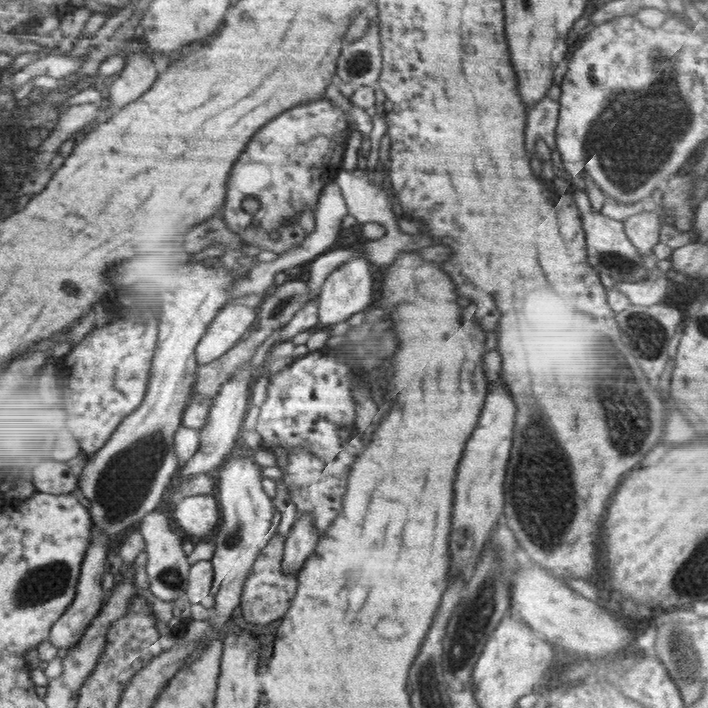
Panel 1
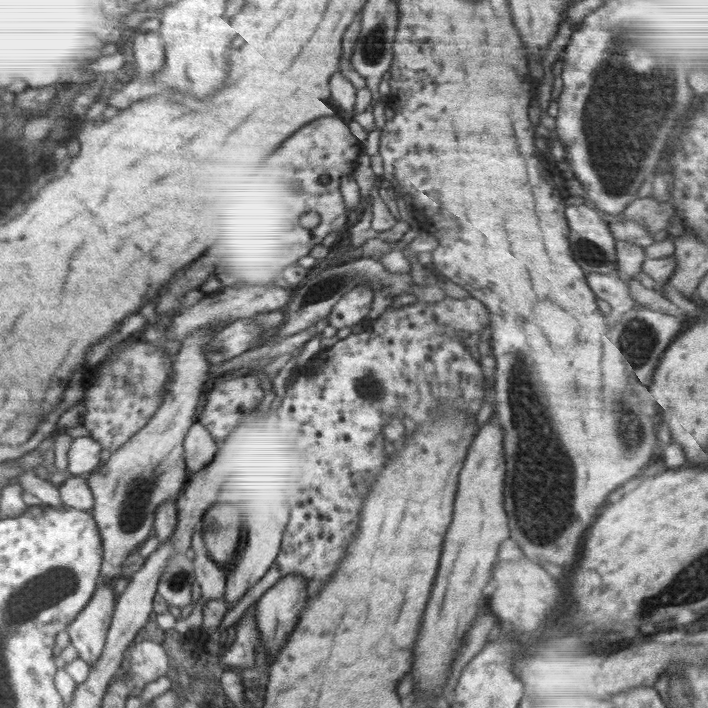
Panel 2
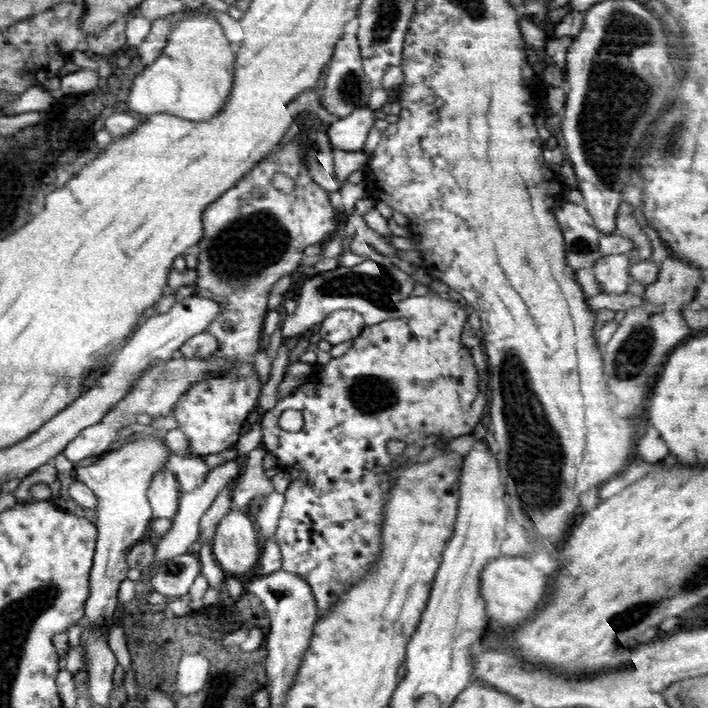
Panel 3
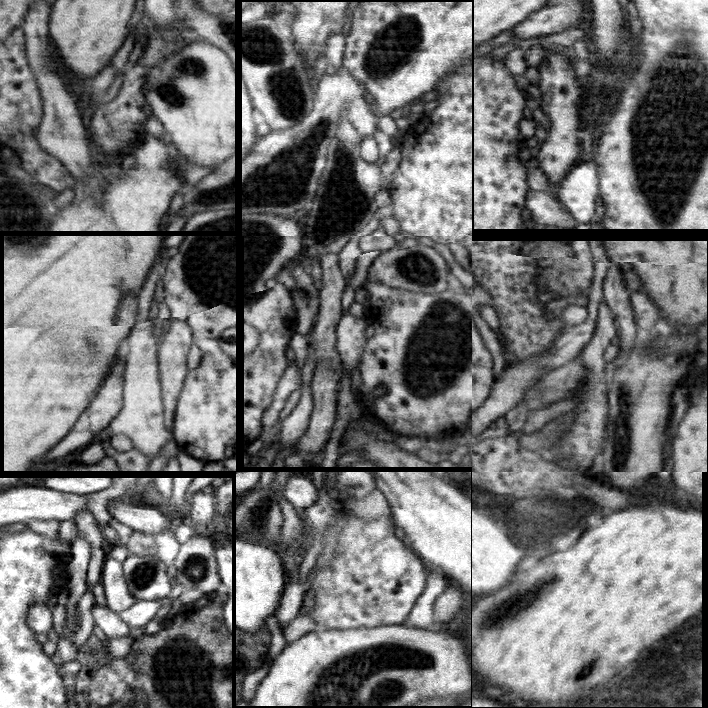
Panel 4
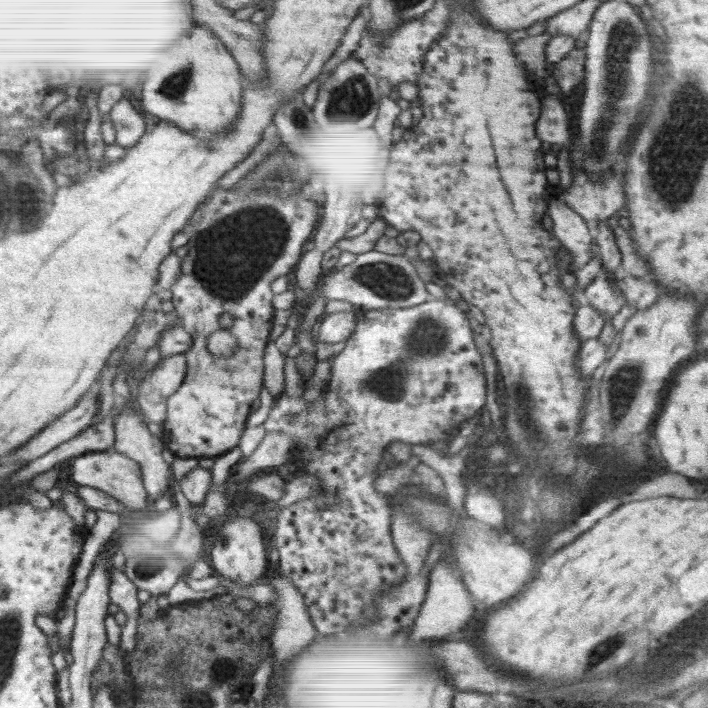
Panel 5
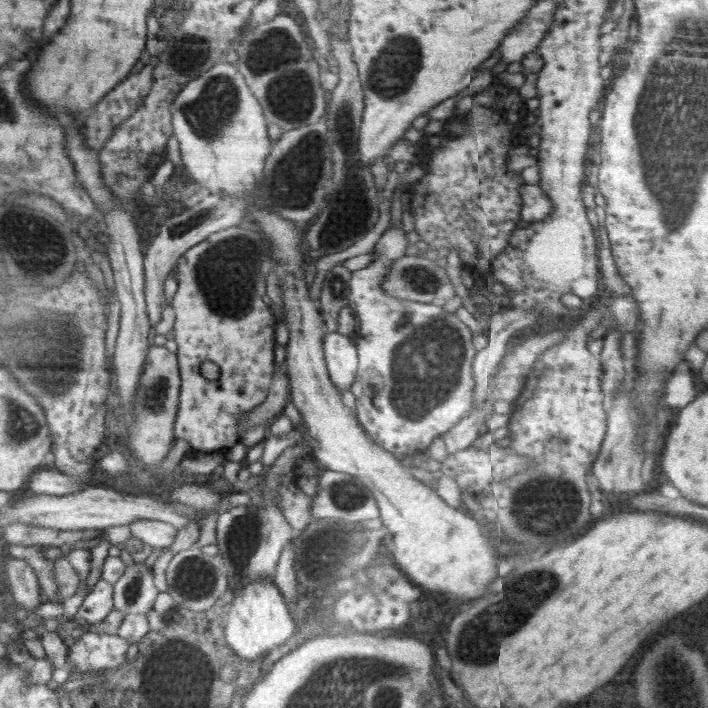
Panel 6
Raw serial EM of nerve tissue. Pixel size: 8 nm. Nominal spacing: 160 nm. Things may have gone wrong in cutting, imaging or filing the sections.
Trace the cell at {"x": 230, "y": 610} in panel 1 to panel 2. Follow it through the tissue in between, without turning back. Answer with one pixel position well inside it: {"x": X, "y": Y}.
{"x": 266, "y": 521}

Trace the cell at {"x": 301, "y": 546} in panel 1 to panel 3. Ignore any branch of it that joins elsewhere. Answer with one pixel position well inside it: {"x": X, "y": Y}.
{"x": 293, "y": 612}

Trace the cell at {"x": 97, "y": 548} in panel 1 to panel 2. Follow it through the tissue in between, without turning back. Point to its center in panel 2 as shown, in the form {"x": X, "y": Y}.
{"x": 88, "y": 634}

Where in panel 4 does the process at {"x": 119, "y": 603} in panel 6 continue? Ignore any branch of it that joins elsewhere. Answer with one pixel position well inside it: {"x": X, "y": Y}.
{"x": 148, "y": 580}

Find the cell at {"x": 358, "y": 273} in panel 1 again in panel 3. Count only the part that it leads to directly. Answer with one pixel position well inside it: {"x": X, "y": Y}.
{"x": 344, "y": 325}

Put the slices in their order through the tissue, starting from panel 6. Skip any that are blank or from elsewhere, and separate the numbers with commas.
6, 4, 5, 3, 2, 1

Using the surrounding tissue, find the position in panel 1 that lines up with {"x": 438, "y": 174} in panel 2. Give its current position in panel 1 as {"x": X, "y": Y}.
{"x": 440, "y": 198}

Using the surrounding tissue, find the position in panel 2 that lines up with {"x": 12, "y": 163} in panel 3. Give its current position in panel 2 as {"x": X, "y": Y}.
{"x": 13, "y": 154}

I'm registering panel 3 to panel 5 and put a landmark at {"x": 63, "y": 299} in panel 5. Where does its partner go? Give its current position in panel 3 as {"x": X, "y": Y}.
{"x": 67, "y": 306}

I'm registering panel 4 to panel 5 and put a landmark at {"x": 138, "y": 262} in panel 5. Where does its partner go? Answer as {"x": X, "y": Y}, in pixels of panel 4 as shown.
{"x": 132, "y": 261}

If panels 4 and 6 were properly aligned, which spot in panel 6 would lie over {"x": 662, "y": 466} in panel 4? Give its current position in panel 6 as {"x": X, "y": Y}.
{"x": 655, "y": 455}

